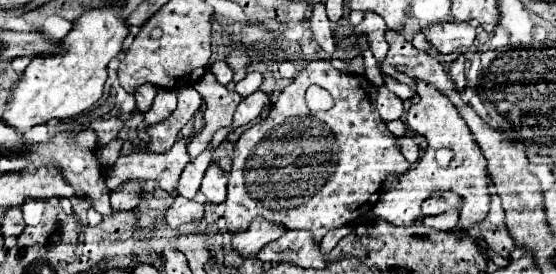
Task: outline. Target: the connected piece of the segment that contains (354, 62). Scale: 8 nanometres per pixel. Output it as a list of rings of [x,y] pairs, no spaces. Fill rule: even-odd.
[[[359,54],[353,59],[332,59],[331,63],[334,68],[343,71],[343,72],[350,72],[355,73],[361,76],[364,76],[364,60],[363,57]]]

